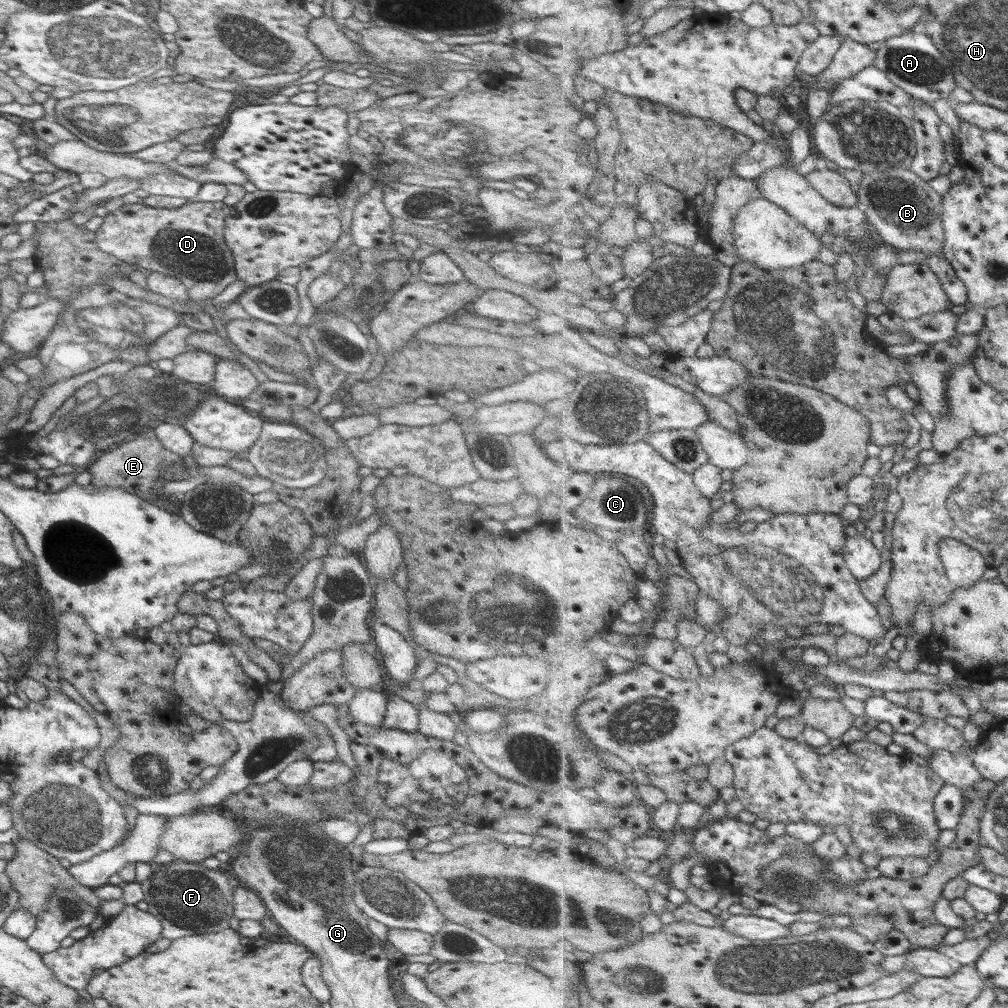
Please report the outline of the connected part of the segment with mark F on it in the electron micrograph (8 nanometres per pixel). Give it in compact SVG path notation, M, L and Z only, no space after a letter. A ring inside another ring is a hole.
M178 858L166 864L159 863L157 873L149 875L139 883L143 900L148 905L147 912L160 922L160 936L170 941L182 936L225 930L229 926L229 918L233 915L232 894L239 885L239 881L233 878L224 867L207 869L203 868L200 862L185 862Z

